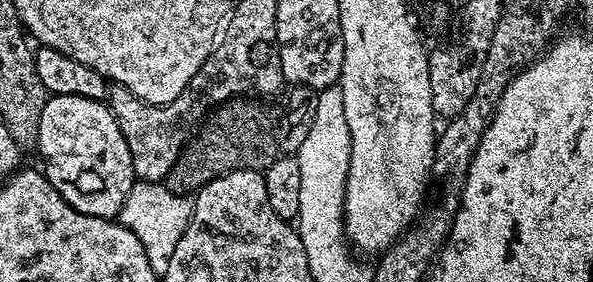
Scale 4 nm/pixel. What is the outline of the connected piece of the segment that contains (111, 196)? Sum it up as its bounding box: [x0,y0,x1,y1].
[37,94,137,219]

